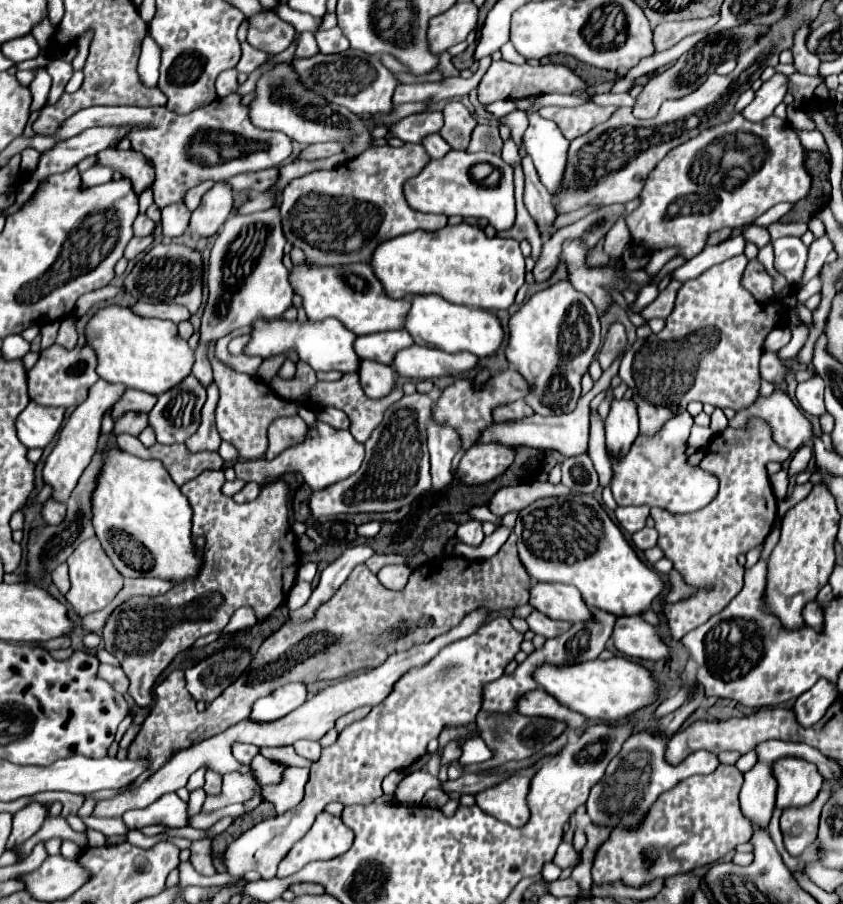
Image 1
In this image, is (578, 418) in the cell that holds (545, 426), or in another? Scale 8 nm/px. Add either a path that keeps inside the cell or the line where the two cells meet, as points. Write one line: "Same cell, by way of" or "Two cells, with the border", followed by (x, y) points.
Same cell, by way of (558, 432)

